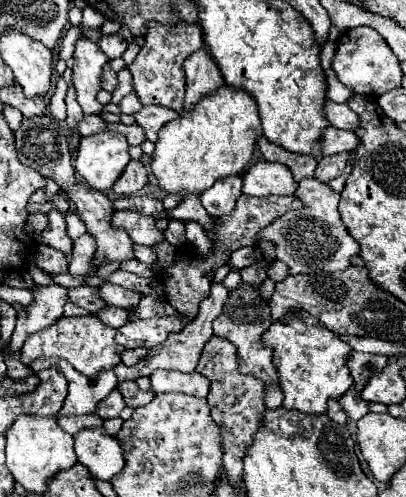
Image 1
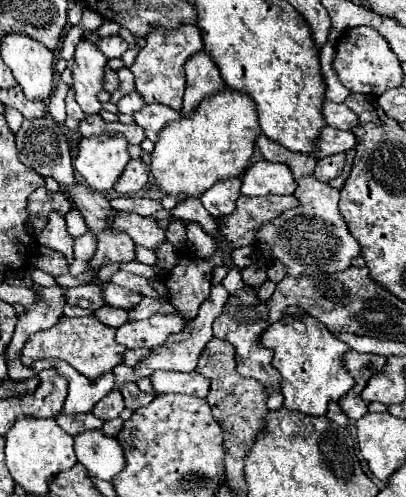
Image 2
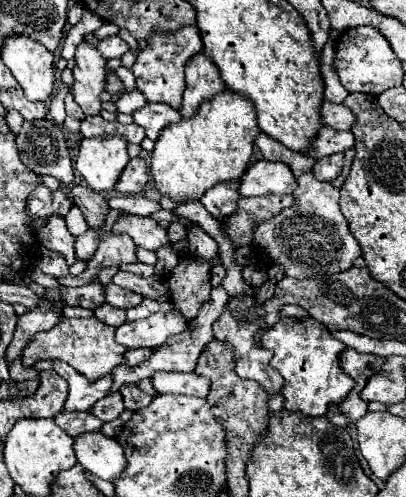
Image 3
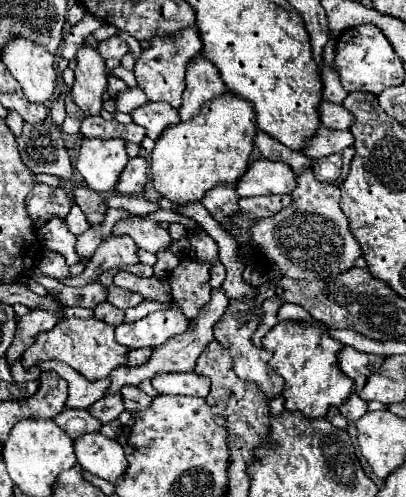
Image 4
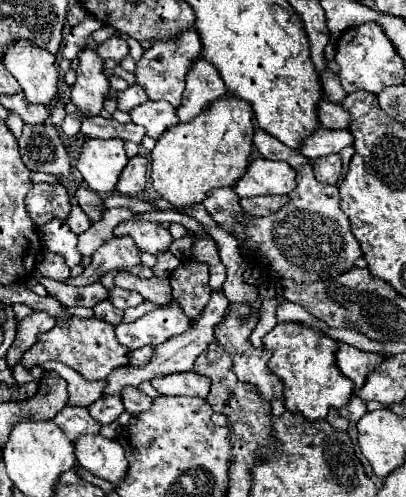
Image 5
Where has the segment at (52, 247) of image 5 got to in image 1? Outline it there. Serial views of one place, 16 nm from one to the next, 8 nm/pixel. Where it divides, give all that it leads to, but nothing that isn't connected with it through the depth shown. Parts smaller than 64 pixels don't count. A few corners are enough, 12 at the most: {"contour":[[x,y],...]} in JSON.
{"contour":[[48,214],[40,242],[72,258],[74,240],[66,232],[64,214]]}

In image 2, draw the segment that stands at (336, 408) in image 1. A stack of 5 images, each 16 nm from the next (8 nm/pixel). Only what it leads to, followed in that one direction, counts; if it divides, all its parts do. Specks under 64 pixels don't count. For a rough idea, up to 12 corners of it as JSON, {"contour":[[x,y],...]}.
{"contour":[[330,404],[326,416],[328,420],[346,426],[348,418],[338,404]]}

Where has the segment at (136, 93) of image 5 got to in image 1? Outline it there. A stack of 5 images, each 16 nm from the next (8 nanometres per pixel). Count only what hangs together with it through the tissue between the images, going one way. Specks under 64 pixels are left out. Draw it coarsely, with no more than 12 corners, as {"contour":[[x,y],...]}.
{"contour":[[136,92],[124,96],[118,106],[124,114],[138,112],[144,104]]}

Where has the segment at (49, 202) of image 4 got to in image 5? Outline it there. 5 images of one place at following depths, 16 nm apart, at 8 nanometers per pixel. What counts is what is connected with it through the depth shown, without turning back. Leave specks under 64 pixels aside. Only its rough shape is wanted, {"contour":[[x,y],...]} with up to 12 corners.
{"contour":[[60,182],[34,184],[26,208],[36,226],[68,220],[68,190]]}

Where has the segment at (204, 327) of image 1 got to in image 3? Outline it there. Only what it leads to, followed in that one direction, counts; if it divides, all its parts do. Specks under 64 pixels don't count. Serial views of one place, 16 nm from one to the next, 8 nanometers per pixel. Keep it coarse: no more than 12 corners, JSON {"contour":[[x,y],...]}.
{"contour":[[212,288],[210,302],[152,350],[144,364],[112,370],[112,388],[138,384],[156,372],[192,372],[228,296]]}

